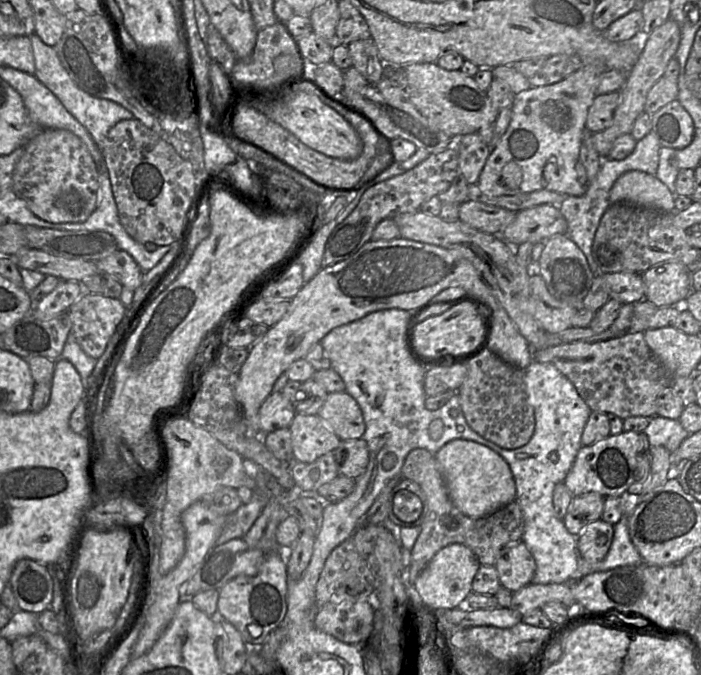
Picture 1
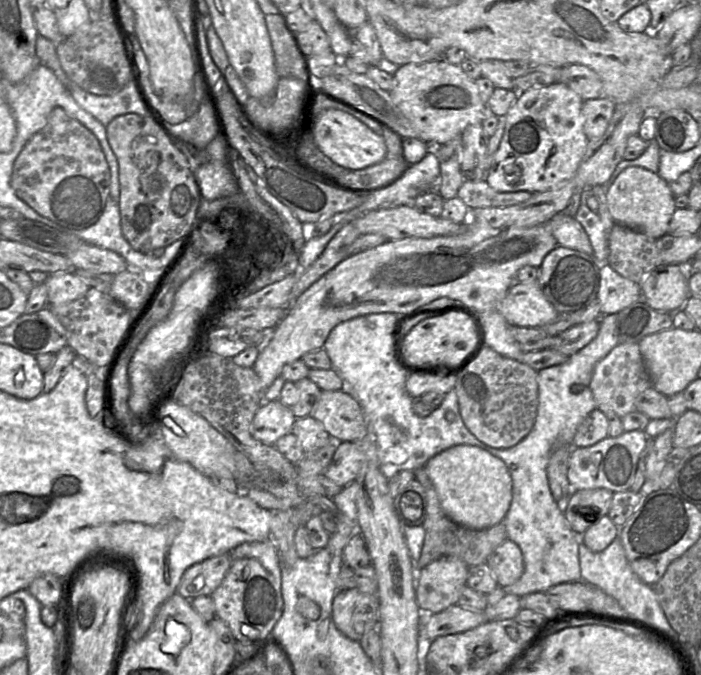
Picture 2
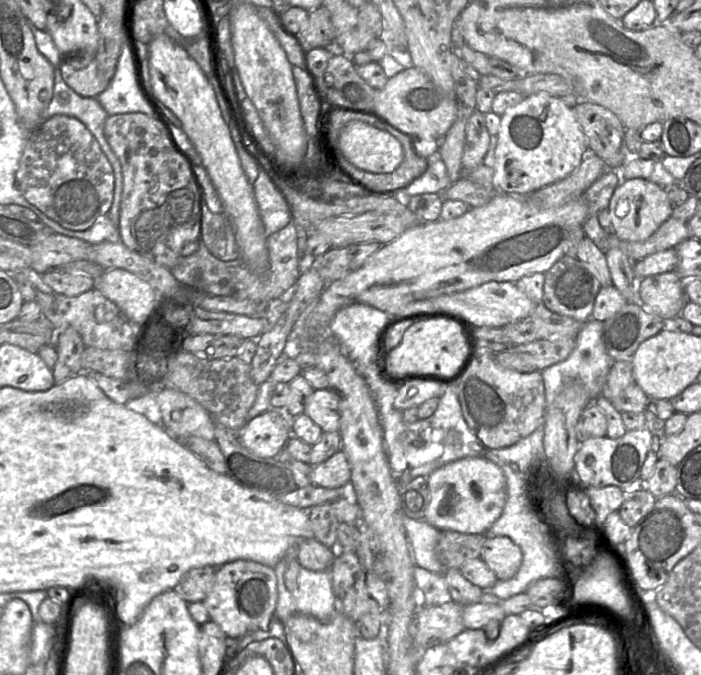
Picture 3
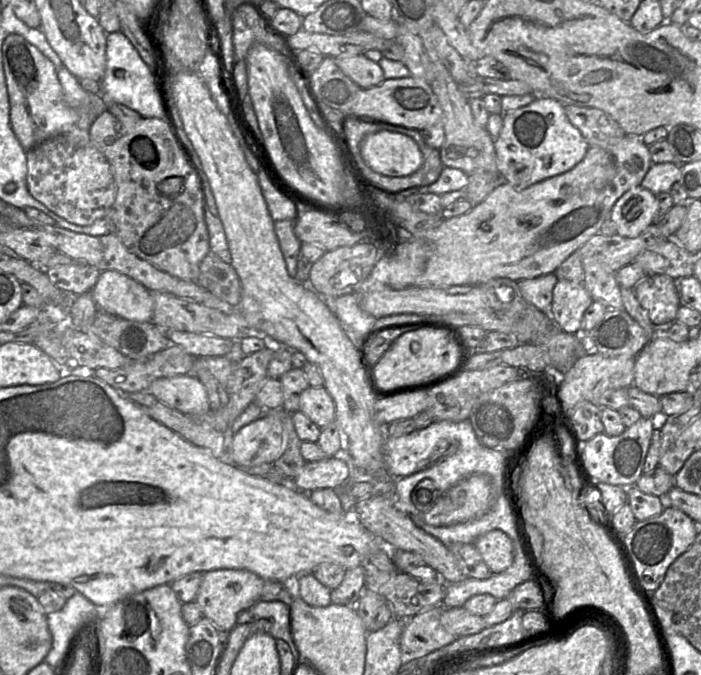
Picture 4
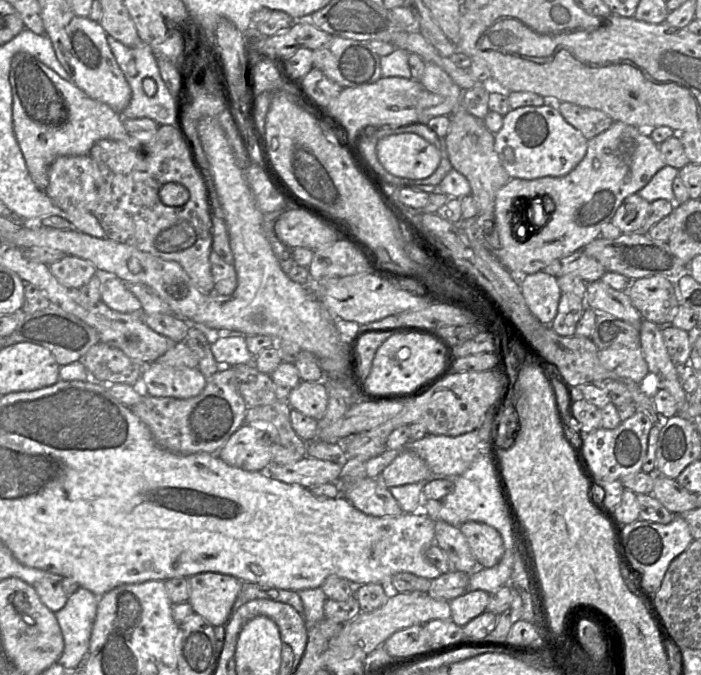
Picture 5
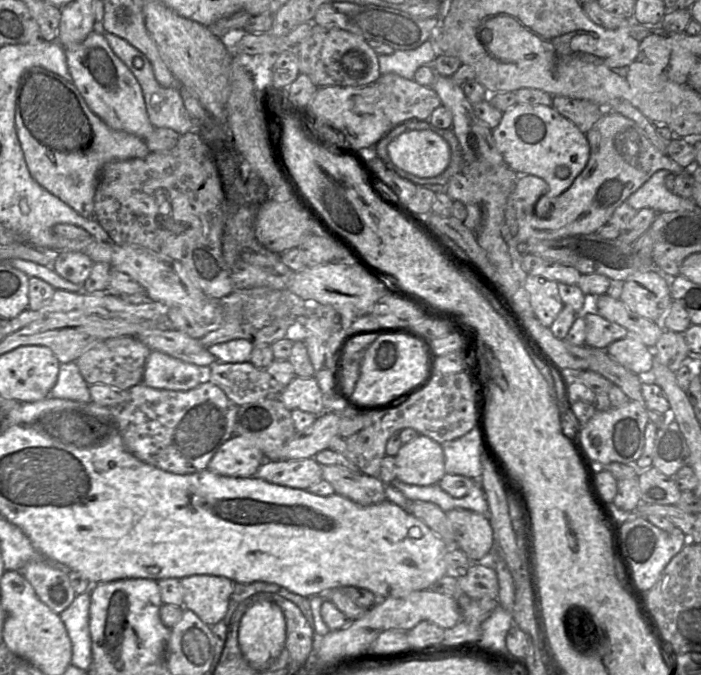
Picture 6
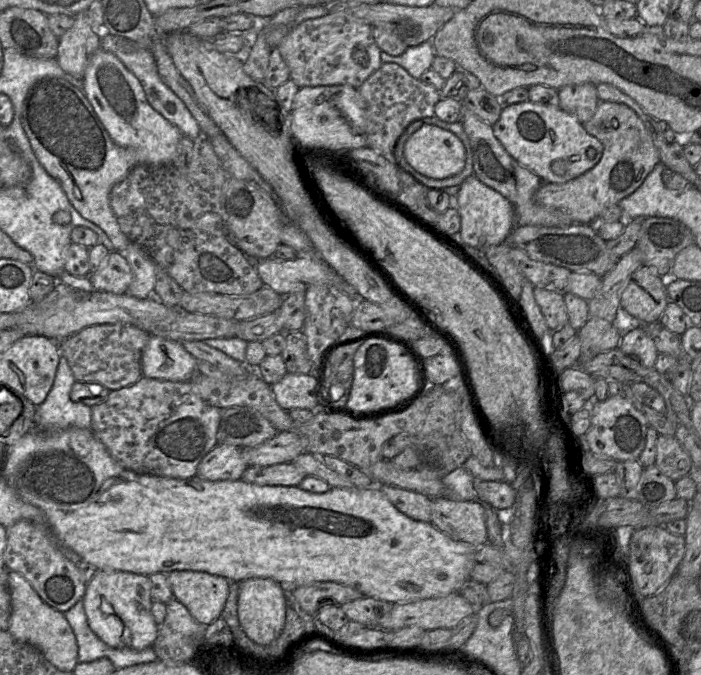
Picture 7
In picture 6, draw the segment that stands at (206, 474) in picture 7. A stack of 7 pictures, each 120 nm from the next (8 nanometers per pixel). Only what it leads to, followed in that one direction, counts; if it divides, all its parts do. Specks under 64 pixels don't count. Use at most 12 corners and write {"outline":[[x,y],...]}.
{"outline":[[226,440],[209,470],[252,477],[266,460],[254,441]]}

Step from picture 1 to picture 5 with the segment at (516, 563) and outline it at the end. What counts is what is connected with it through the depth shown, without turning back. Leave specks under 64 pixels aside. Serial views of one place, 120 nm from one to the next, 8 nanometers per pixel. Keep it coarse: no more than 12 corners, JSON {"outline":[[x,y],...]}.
{"outline":[[469,521],[459,527],[479,568],[504,554],[500,533]]}

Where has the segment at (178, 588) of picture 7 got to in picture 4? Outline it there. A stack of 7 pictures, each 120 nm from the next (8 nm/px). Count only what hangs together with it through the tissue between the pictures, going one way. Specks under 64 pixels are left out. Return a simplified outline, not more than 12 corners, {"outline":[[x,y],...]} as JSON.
{"outline":[[243,569],[202,572],[195,602],[218,630],[260,601],[265,580]]}

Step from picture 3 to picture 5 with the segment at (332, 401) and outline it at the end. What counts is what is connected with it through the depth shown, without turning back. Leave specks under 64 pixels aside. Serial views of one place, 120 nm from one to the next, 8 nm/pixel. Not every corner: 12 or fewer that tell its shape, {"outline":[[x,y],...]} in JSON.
{"outline":[[301,381],[289,394],[294,410],[322,420],[328,408],[323,381]]}

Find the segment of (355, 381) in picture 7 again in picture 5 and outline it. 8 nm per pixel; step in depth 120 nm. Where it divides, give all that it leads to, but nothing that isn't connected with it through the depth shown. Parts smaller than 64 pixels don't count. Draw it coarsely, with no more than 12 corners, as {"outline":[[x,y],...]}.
{"outline":[[418,333],[388,335],[361,393],[411,391],[438,374],[444,346]]}

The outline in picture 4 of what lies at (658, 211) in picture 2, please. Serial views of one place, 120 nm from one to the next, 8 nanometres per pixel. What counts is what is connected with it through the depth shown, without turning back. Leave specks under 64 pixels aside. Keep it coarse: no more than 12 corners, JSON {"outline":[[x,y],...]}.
{"outline":[[626,191],[609,218],[618,235],[637,237],[656,222],[656,195]]}

